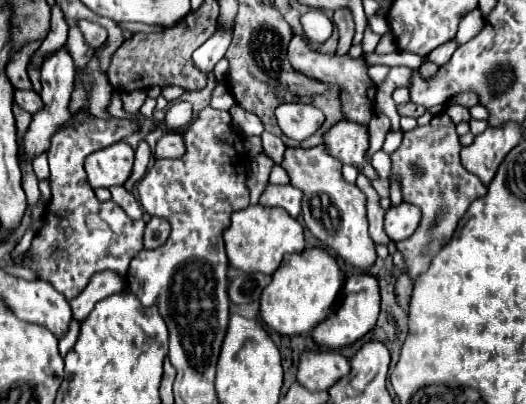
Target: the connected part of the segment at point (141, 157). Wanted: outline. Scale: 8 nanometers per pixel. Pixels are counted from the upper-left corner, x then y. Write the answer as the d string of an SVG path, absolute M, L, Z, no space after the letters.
M141 140L139 146L137 146L137 150L135 150L135 166L133 166L133 174L131 174L131 178L127 180L127 184L125 184L127 190L131 190L131 188L135 186L135 182L141 180L141 176L147 172L149 160L151 160L151 148L149 148L149 144L147 144L145 140Z

